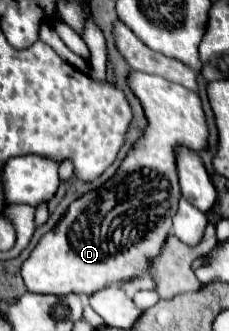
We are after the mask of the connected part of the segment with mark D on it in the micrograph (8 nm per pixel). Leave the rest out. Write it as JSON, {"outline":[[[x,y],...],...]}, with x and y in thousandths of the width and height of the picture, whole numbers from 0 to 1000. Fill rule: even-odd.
{"outline":[[[590,208],[555,227],[555,257],[624,317],[642,384],[624,390],[624,408],[598,420],[598,432],[546,468],[502,529],[432,571],[406,571],[328,601],[301,619],[293,650],[266,656],[266,674],[170,722],[162,746],[135,758],[127,782],[92,807],[92,837],[135,885],[397,891],[424,873],[450,873],[485,855],[581,843],[642,819],[651,776],[703,758],[721,716],[747,704],[747,662],[773,637],[773,607],[790,595],[755,444],[790,432],[825,438],[825,450],[843,456],[878,456],[904,438],[904,372],[878,329],[878,299],[852,275],[825,275],[773,251],[738,251],[694,227],[651,227]]]}

